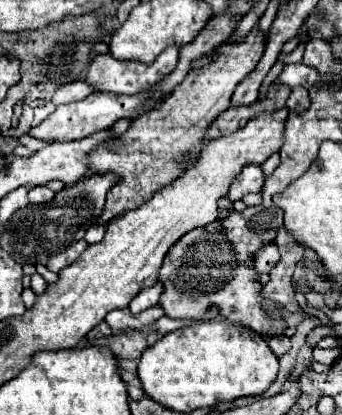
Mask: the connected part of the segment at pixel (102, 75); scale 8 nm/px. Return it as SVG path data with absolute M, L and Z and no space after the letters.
M175 47L165 49L165 51L155 59L153 65L143 65L143 63L137 63L137 61L119 61L119 59L115 59L113 55L105 53L105 55L97 55L97 57L91 61L89 73L87 73L85 81L87 81L91 87L95 87L97 91L113 91L113 93L129 93L129 95L133 95L133 93L139 93L139 91L149 89L149 87L153 87L155 83L159 83L165 75L169 75L169 73L175 69L177 61L179 61L179 49L175 49Z

